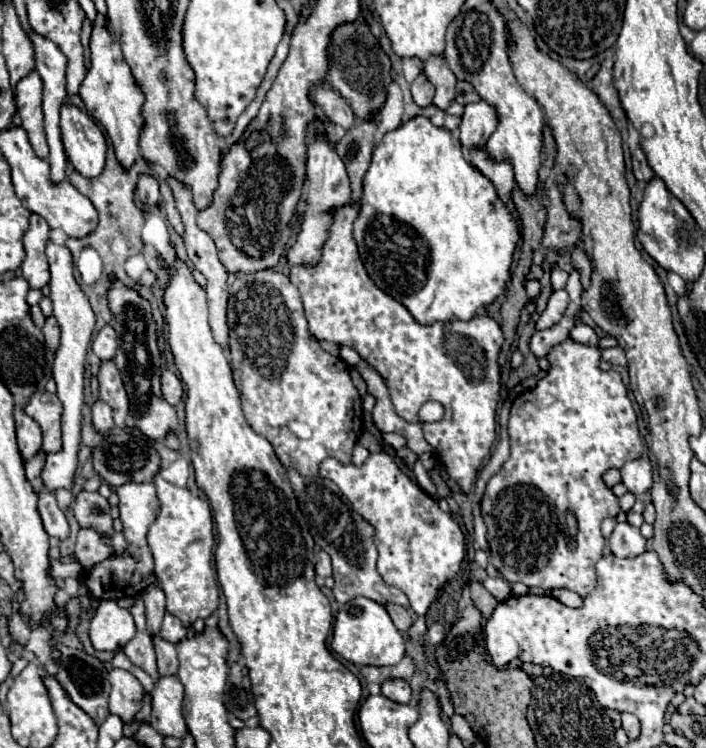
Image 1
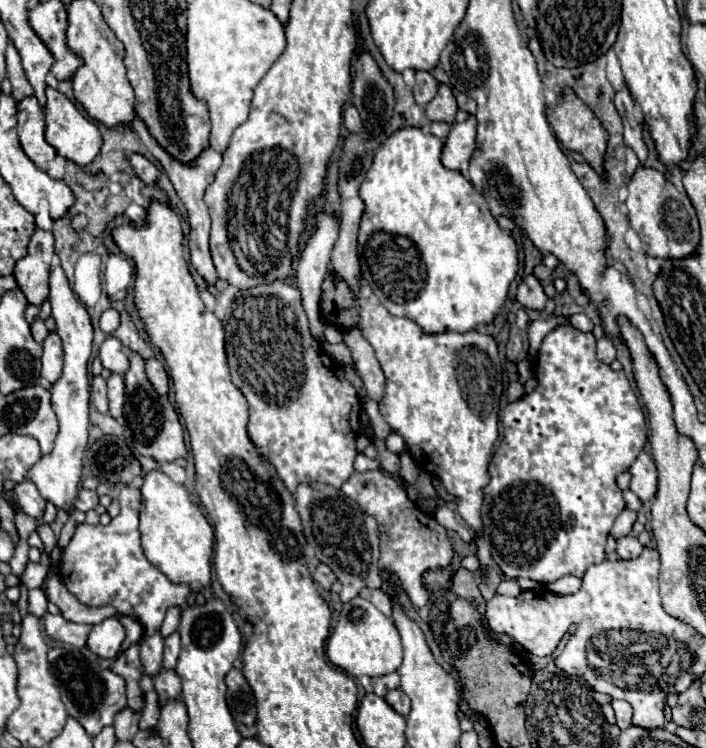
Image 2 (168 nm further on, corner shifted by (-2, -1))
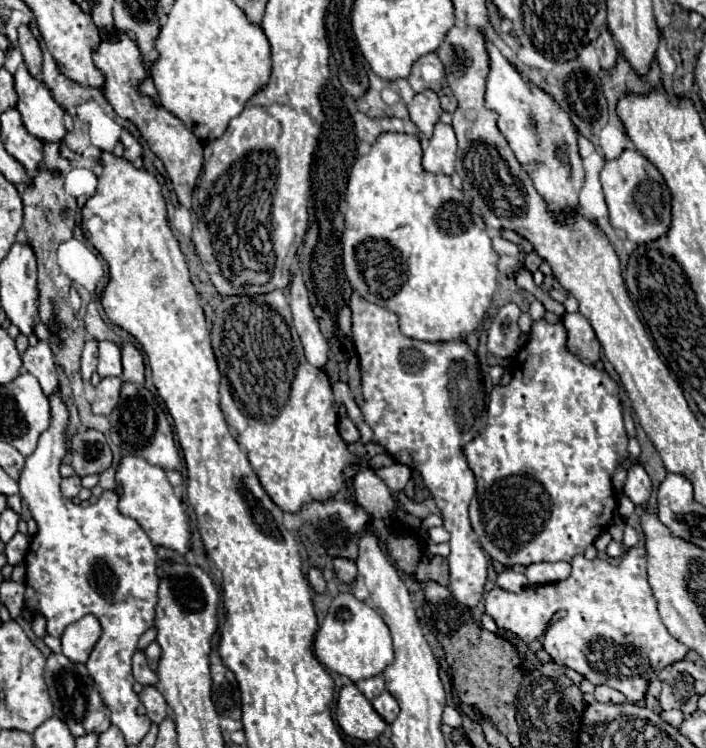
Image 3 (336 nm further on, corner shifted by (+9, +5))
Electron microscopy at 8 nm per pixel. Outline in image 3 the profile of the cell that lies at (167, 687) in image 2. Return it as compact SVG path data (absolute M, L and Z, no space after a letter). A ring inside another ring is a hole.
M155 686L143 688L141 702L143 702L143 706L145 706L147 716L151 718L151 722L161 724L161 722L167 718L167 704L165 704L165 698L161 696L161 692L157 692Z

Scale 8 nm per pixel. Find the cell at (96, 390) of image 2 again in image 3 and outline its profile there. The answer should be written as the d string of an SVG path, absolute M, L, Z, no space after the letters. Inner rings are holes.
M87 340L81 356L81 376L85 382L91 380L91 374L97 370L97 340Z

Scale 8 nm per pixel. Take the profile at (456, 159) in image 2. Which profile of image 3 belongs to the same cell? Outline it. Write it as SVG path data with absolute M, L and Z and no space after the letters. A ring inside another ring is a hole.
M437 122L429 146L423 152L423 170L431 174L451 176L455 172L455 152L457 152L457 138L453 128L443 122Z

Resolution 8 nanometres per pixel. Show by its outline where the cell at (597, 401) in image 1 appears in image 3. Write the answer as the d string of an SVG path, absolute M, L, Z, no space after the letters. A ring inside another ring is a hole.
M539 320L533 324L531 334L529 334L529 342L521 348L521 352L515 358L515 368L513 368L513 378L507 386L493 386L491 394L489 394L489 404L487 404L487 426L481 434L477 434L471 442L467 442L467 462L471 472L475 474L477 480L477 494L471 500L469 506L469 518L471 518L471 526L475 530L475 534L479 536L481 546L487 550L487 554L501 562L503 566L513 566L513 564L523 564L529 566L533 562L571 562L573 556L583 554L587 546L591 546L595 542L595 538L603 532L605 526L611 524L613 520L613 510L617 510L617 502L613 500L613 484L611 478L615 474L615 470L621 466L623 460L629 458L629 450L627 450L627 432L623 426L623 416L621 416L621 400L619 400L619 386L615 384L615 380L603 370L595 370L593 366L581 364L581 360L577 360L575 356L569 356L569 352L565 352L565 328L563 324L549 324L545 320Z

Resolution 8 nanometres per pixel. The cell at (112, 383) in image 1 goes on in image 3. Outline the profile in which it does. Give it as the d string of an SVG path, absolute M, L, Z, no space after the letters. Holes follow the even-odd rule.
M103 378L97 386L97 400L93 402L93 412L109 416L119 400L119 390L123 386L121 378Z

